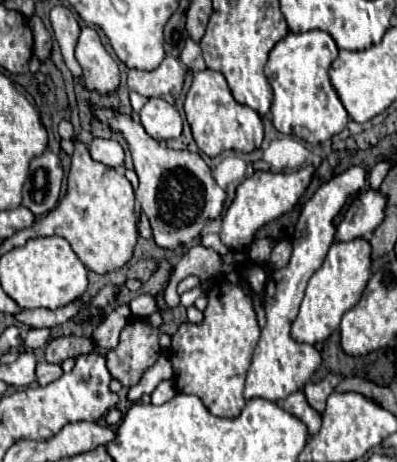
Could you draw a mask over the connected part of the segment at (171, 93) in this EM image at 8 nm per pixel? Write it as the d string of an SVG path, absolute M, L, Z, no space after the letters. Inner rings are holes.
M165 56L163 62L155 70L129 70L129 88L147 96L147 98L163 98L167 102L175 102L183 90L185 68L173 56Z

